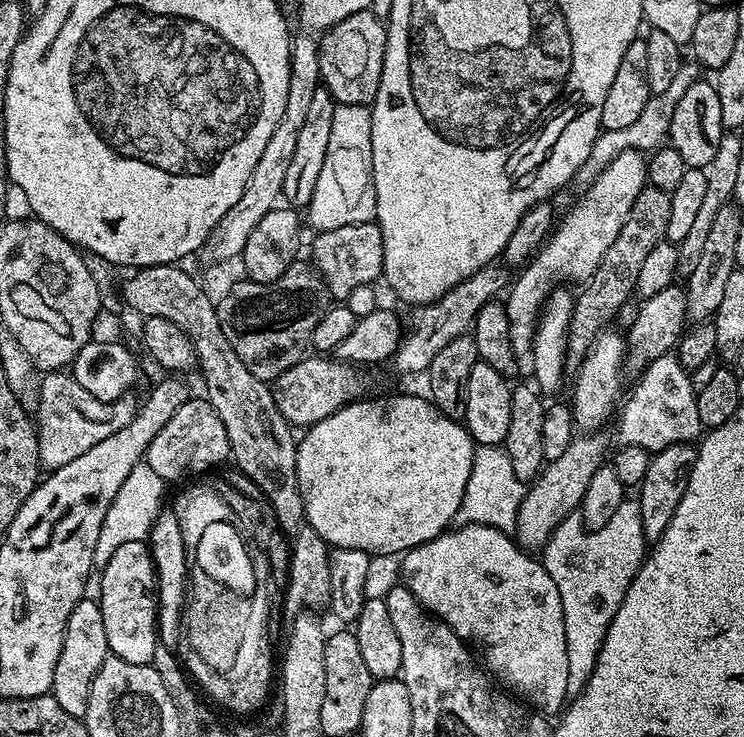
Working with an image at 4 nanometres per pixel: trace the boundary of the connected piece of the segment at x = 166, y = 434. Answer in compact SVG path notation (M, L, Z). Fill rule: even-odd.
M189 398L185 404L154 434L154 442L150 442L146 463L158 478L165 482L172 480L184 480L187 476L196 476L215 464L220 464L229 459L229 444L226 428L222 419L215 412L214 406L208 403L207 399Z

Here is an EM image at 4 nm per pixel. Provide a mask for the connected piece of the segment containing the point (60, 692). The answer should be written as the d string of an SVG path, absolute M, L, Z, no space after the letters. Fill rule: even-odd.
M95 599L79 600L66 618L66 630L62 638L62 654L58 654L58 666L54 666L54 682L51 695L66 710L66 714L83 717L90 702L90 686L102 666L109 658L106 642L106 622L102 622L102 610Z

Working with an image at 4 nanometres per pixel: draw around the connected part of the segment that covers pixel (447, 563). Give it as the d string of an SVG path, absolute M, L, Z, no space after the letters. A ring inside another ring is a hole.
M465 524L455 530L457 532L445 530L439 536L435 536L430 542L419 544L416 548L410 549L409 552L403 553L401 560L404 561L401 562L400 568L404 571L404 577L402 577L404 587L410 589L417 602L428 609L431 615L439 618L446 626L450 626L450 630L454 630L454 634L458 634L460 640L467 642L473 649L480 648L478 656L482 661L483 667L513 697L519 698L523 703L531 706L541 714L559 713L569 699L566 682L570 678L570 666L566 659L566 626L562 618L562 598L558 598L558 586L554 586L554 578L550 578L550 574L546 574L543 563L537 557L536 560L532 557L535 555L529 554L525 549L521 548L509 533L500 532L497 528L482 526L481 524Z

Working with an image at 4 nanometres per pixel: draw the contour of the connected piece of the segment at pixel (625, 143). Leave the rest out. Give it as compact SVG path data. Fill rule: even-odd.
M695 62L681 63L678 75L675 76L674 82L668 89L662 90L662 94L651 96L646 102L645 108L642 109L641 116L636 119L632 125L626 126L626 130L610 130L609 132L601 131L596 137L594 146L590 150L590 158L580 167L578 176L584 182L590 182L600 171L618 154L623 152L642 152L651 153L653 150L661 147L668 140L668 131L670 130L670 118L674 118L674 106L678 106L678 98L686 94L686 90L694 81L701 79L702 69Z

